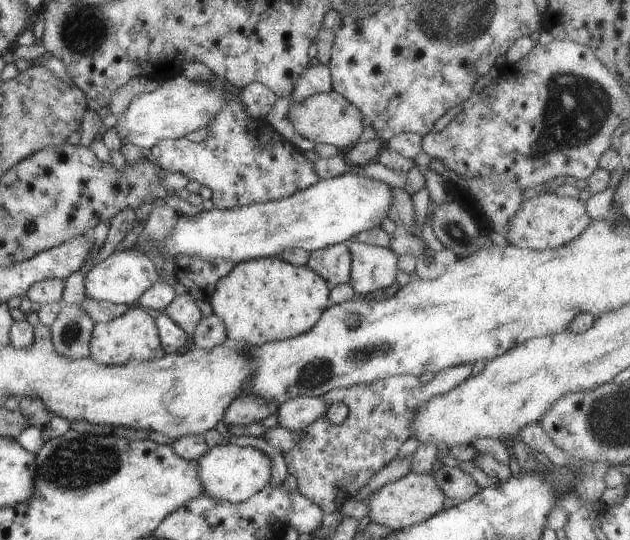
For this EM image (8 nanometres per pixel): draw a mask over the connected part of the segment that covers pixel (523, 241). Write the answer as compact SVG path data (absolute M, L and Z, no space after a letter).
M544 192L522 201L516 213L512 213L506 231L501 235L509 244L536 251L554 249L578 237L591 218L586 214L585 203L571 197L558 197L554 192Z

